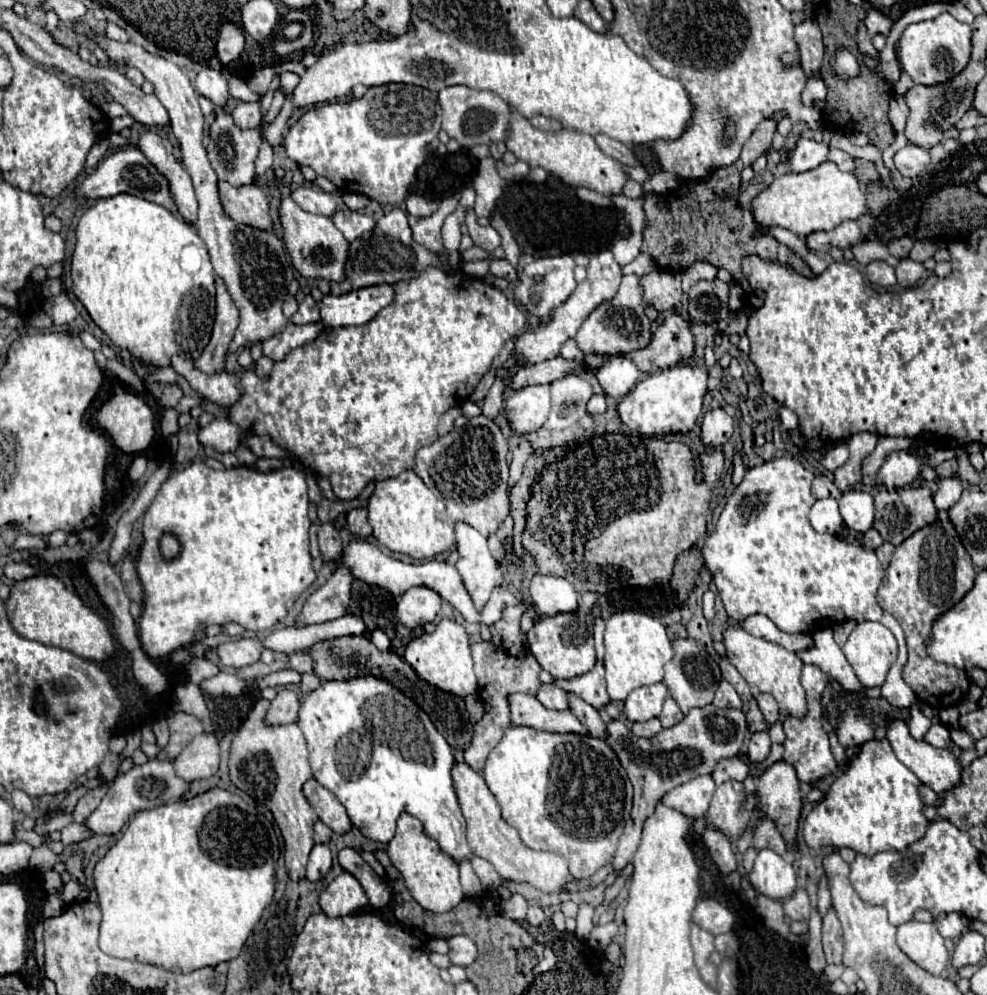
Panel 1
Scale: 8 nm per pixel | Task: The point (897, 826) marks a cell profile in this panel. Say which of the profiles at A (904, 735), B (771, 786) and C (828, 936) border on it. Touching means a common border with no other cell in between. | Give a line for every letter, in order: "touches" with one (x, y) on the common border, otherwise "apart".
A: touches (902, 762)
B: touches (799, 826)
C: apart

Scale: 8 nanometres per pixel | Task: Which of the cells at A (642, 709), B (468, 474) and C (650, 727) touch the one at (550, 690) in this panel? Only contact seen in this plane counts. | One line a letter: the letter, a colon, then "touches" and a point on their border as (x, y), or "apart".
A: apart
B: apart
C: apart

